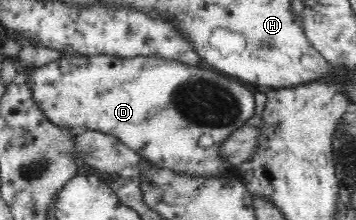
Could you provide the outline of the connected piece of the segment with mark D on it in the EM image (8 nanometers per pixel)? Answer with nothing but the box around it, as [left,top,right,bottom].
[27,55,254,176]

